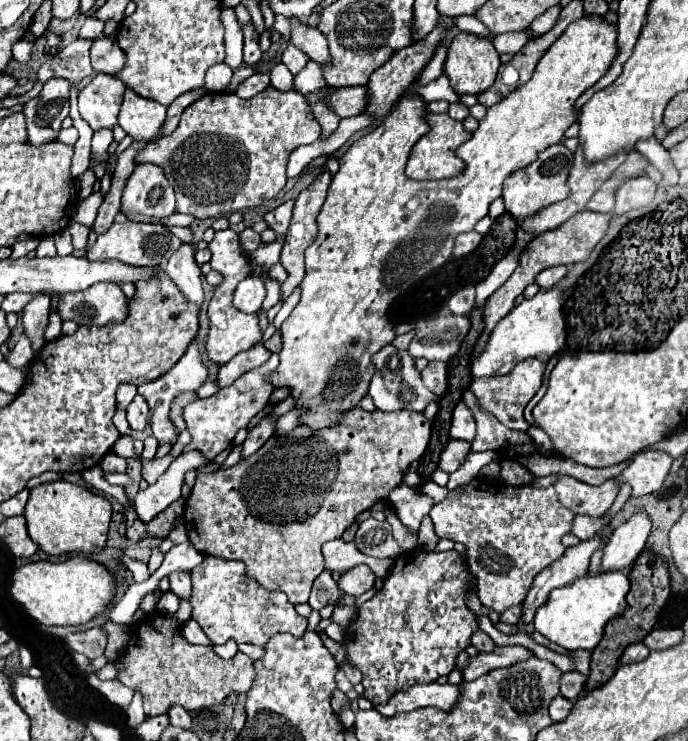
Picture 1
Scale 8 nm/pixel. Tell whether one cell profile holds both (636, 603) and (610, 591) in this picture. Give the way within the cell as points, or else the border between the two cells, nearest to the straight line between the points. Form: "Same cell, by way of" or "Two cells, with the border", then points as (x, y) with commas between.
Two cells, with the border (592, 651), (602, 640), (606, 625), (612, 619), (615, 619), (615, 616), (622, 615), (627, 609), (626, 597), (631, 589), (631, 581), (628, 575)

